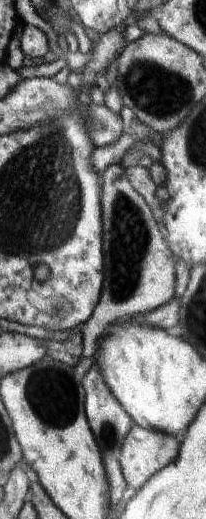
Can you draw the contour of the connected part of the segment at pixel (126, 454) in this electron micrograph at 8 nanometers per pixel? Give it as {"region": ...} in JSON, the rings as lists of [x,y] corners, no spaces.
{"region":[[[131,426],[121,446],[121,471],[130,486],[142,489],[147,480],[174,460],[180,450],[176,437]]]}

